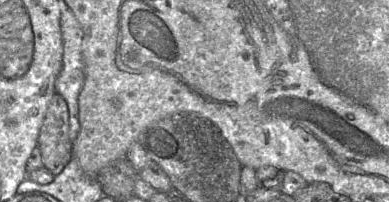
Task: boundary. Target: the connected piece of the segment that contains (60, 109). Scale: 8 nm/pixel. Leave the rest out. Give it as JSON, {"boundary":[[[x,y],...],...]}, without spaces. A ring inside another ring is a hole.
{"boundary":[[[57,93],[52,97],[40,128],[38,147],[43,165],[58,175],[73,157],[73,141],[69,137],[69,110]]]}

